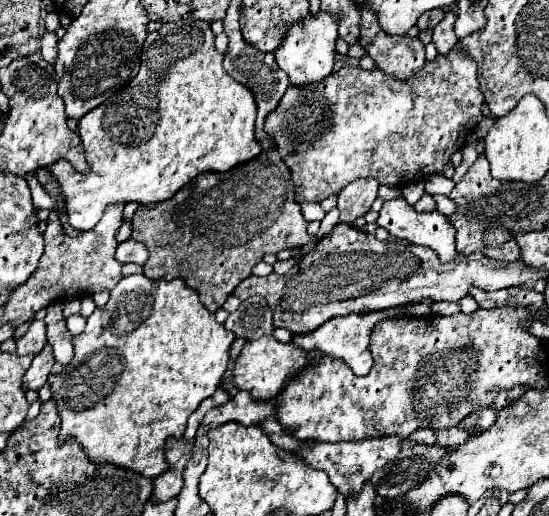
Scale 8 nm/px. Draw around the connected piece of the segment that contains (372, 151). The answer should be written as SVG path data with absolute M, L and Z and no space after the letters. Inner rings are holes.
M458 43L456 49L452 53L438 55L436 61L426 61L426 65L414 73L410 79L394 79L388 77L386 73L382 73L380 69L360 69L360 67L342 67L334 73L330 73L324 81L318 81L314 85L308 87L288 87L286 95L282 97L280 105L276 107L276 111L272 111L266 117L266 133L274 139L274 143L278 145L278 151L282 153L282 159L286 161L288 169L292 171L292 181L296 185L296 201L306 199L306 201L320 201L328 195L338 193L342 187L346 187L348 183L352 183L358 177L374 177L380 185L390 185L390 187L402 187L406 183L414 183L414 181L424 181L434 173L442 173L444 167L450 163L450 157L466 143L468 135L474 131L474 127L480 123L482 119L482 105L484 105L484 97L478 89L478 75L476 75L476 63L474 59L470 59L470 55L466 55L466 51L462 49L462 45Z

